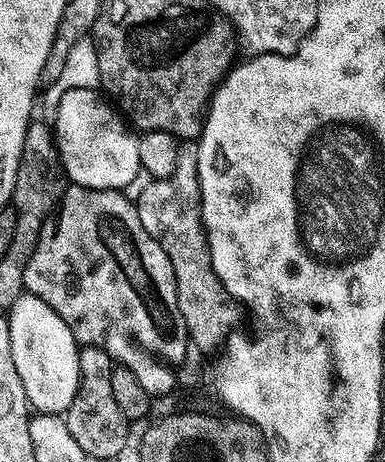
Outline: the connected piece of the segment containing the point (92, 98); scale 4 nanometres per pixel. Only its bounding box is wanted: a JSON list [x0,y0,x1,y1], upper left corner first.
[52,86,142,191]

